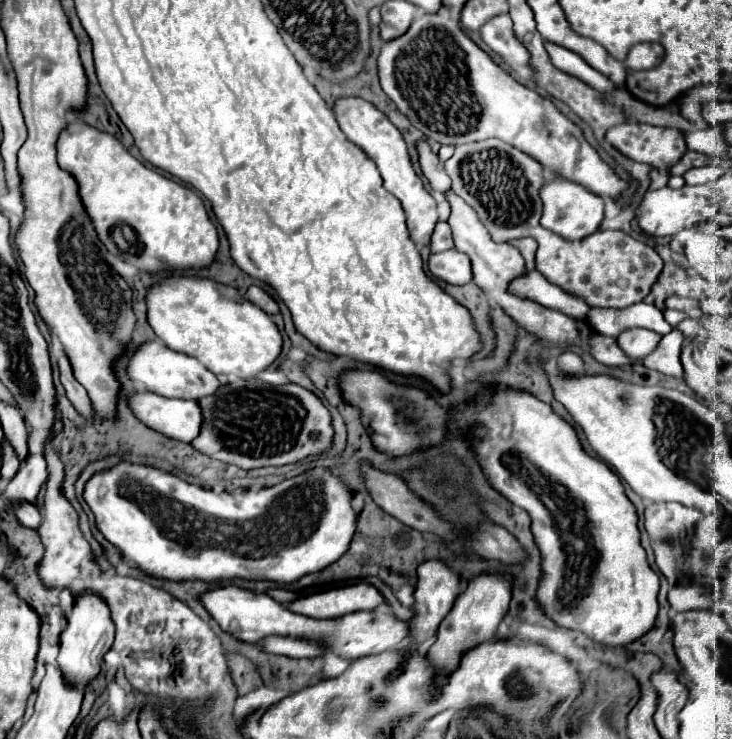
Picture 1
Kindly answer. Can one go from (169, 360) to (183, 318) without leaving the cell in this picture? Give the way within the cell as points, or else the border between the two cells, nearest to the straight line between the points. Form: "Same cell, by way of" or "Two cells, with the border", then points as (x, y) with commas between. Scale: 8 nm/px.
Two cells, with the border (158, 339), (162, 340), (174, 351), (195, 357), (208, 371), (211, 371), (220, 378)

